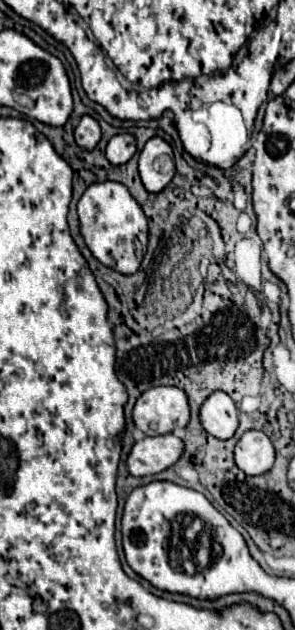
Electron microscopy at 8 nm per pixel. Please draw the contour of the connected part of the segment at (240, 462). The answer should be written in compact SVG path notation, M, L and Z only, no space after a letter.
M247 431L235 445L235 465L245 475L263 475L273 467L275 449L263 431Z

